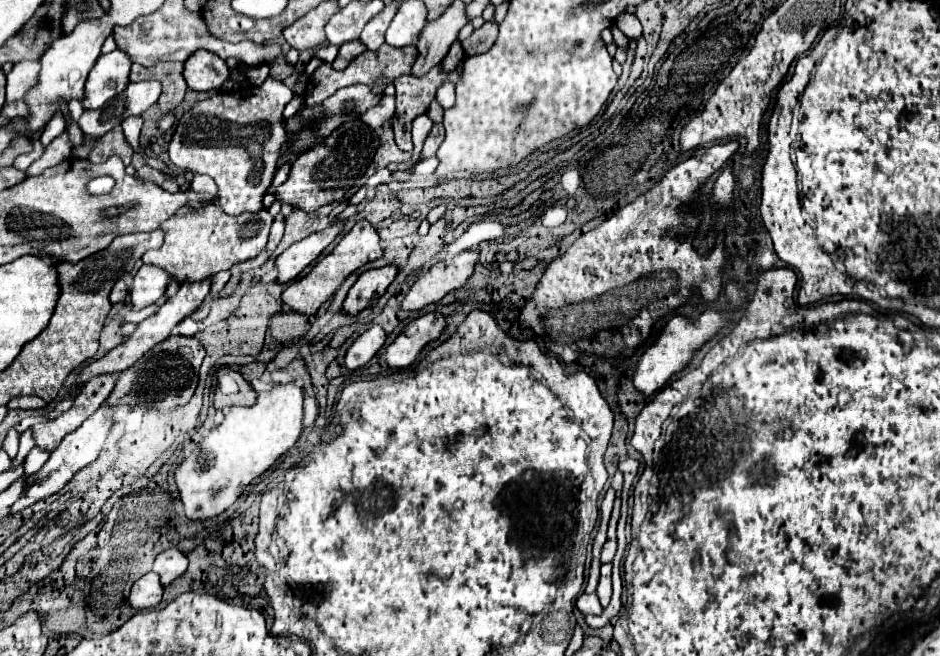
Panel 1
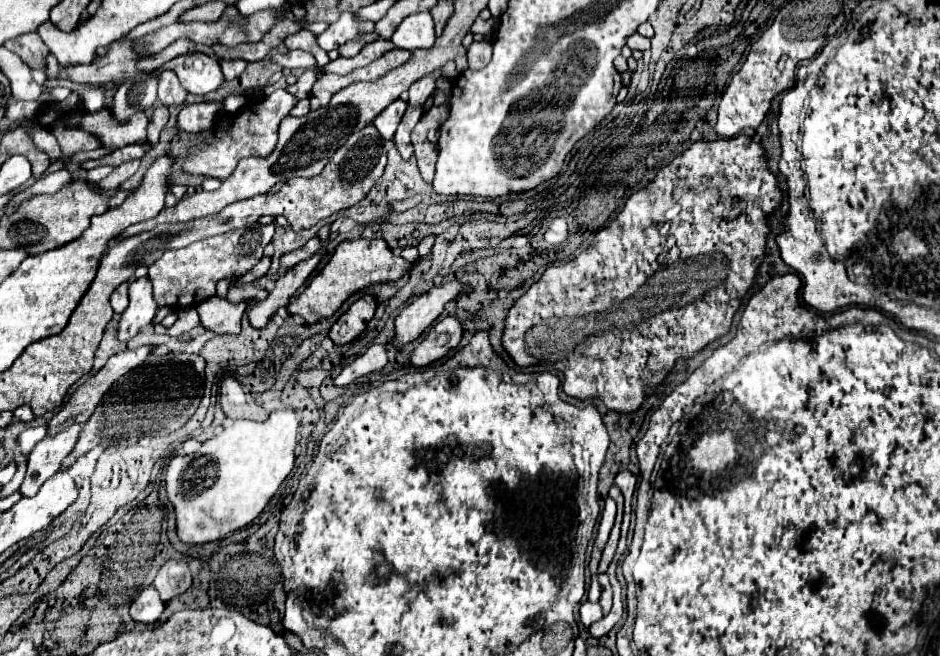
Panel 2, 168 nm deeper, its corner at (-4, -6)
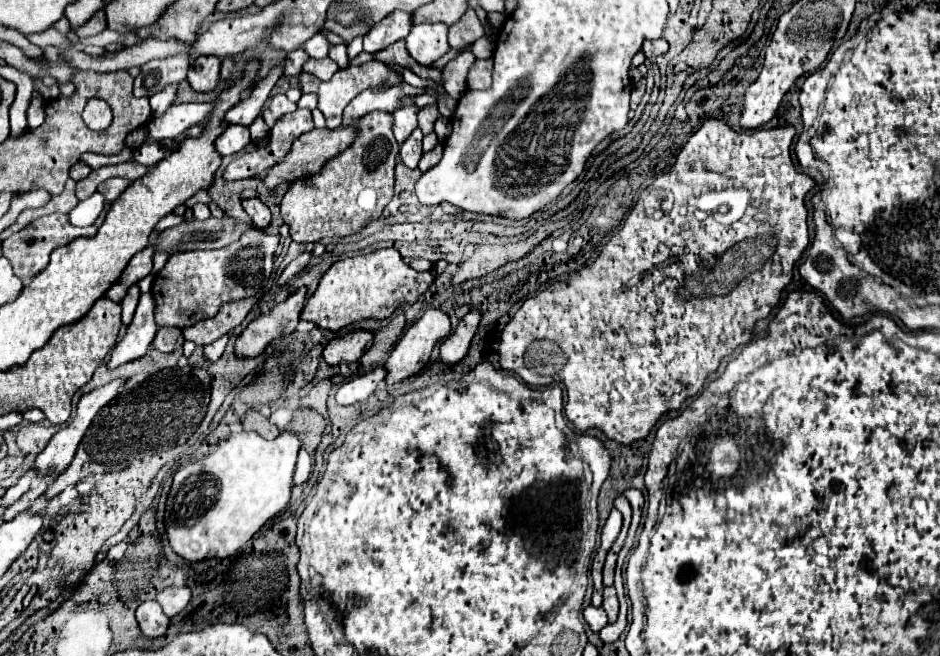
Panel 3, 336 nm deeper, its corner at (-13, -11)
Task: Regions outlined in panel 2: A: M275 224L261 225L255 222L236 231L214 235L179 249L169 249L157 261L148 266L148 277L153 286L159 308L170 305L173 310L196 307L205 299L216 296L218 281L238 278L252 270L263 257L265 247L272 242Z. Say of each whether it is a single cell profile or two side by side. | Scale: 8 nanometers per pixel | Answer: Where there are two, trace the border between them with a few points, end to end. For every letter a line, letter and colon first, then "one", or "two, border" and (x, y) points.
A: one

